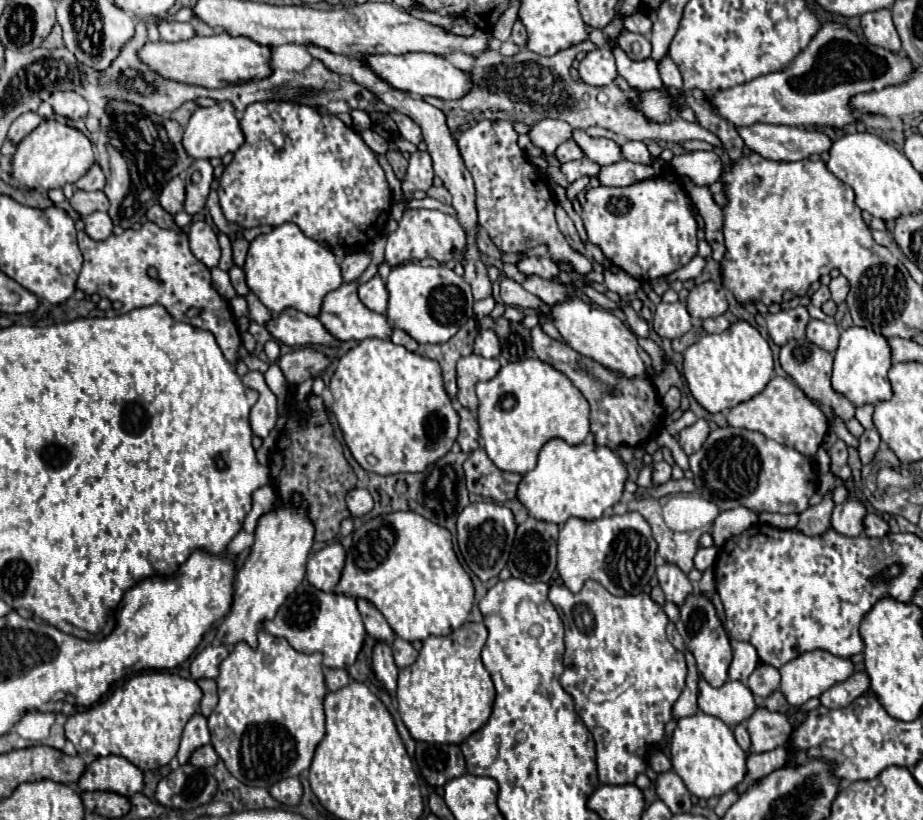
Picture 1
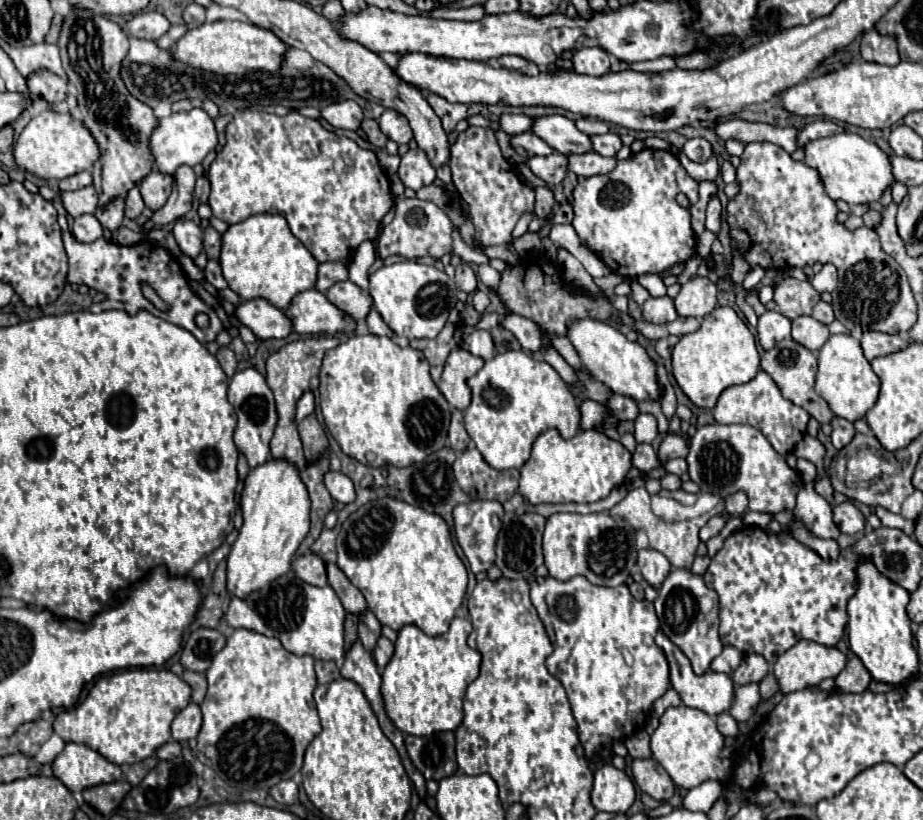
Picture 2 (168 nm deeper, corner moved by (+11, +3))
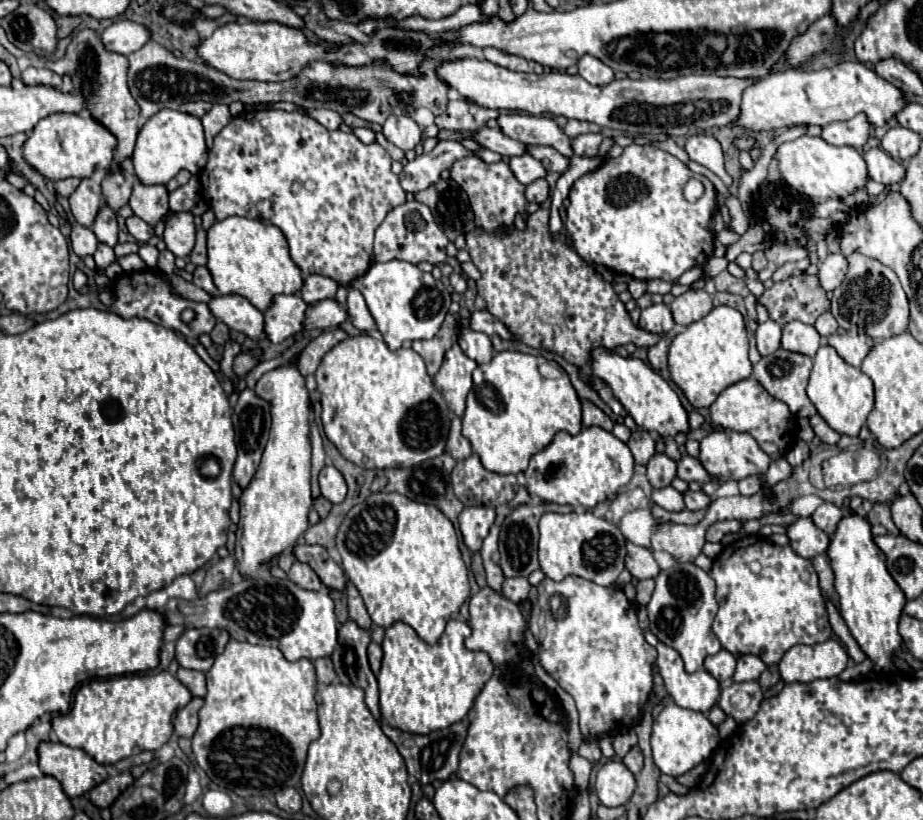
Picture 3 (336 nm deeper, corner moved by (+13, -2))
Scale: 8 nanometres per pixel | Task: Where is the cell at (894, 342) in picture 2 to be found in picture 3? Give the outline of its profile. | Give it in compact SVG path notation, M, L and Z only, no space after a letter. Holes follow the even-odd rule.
M833 334L827 342L851 366L861 366L861 362L873 348L873 338L867 338L865 334Z

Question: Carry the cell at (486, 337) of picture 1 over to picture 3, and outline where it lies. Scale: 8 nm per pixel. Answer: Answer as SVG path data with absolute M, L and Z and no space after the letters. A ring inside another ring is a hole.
M461 328L461 332L459 332L459 346L477 364L487 364L493 358L491 340L483 332L475 332L471 328Z

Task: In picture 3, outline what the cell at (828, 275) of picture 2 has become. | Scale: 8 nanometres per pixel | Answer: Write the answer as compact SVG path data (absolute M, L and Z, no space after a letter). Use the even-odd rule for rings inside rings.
M829 254L823 262L819 262L819 284L823 290L831 292L843 282L843 274L847 270L847 260L843 254Z

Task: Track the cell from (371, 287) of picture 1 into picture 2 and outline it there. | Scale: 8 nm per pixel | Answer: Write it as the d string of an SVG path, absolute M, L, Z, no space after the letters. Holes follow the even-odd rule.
M351 281L337 283L325 295L329 297L329 303L337 305L337 309L347 313L347 317L353 317L353 321L357 321L361 327L365 325L365 317L371 309L373 301L369 295L363 295L355 283L351 283Z

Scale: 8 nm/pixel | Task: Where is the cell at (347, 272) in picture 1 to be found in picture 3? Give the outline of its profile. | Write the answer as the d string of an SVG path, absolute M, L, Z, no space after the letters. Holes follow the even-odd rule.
M311 274L303 282L301 298L307 304L313 304L313 302L319 302L319 300L325 300L325 298L333 298L337 288L339 288L339 284L335 280L321 276L321 274Z

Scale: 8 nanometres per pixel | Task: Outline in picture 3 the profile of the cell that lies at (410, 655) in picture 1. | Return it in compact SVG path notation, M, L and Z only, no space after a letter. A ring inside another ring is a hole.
M371 642L371 644L369 644L369 664L371 664L373 674L379 674L381 660L383 660L383 650L381 650L381 646L375 644L375 642Z

